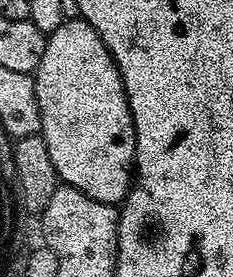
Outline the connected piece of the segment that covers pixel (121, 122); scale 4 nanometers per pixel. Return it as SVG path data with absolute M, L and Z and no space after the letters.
M67 18L59 26L59 30L55 30L46 35L43 62L39 62L35 73L35 94L39 98L39 114L41 115L41 131L39 134L47 142L47 154L51 154L51 166L55 166L58 181L62 185L87 194L87 198L95 198L95 202L99 202L100 204L120 205L124 201L127 193L129 193L129 189L135 179L134 168L137 159L137 135L135 134L135 126L133 125L131 110L127 102L125 87L121 81L119 70L113 61L113 55L107 50L103 38L99 38L97 31L86 20Z

